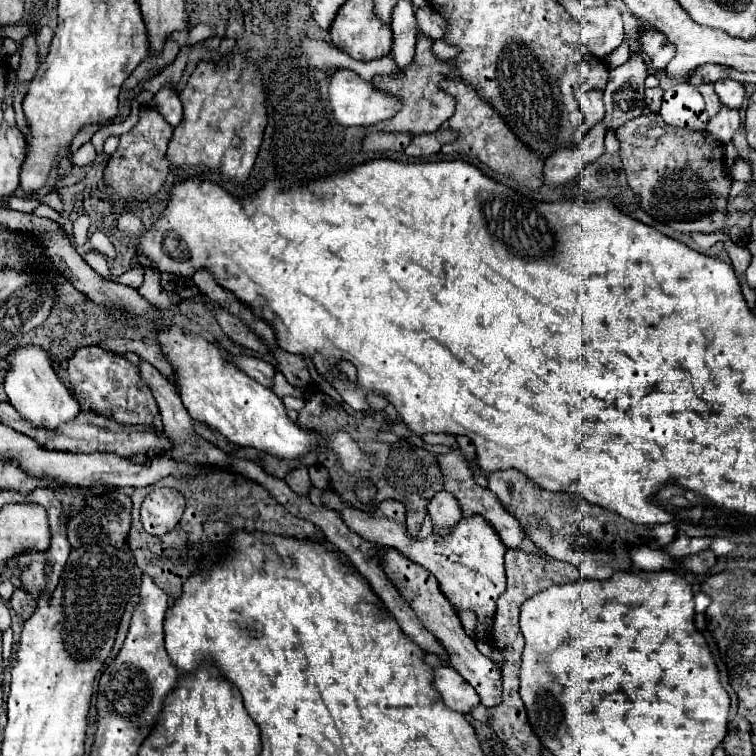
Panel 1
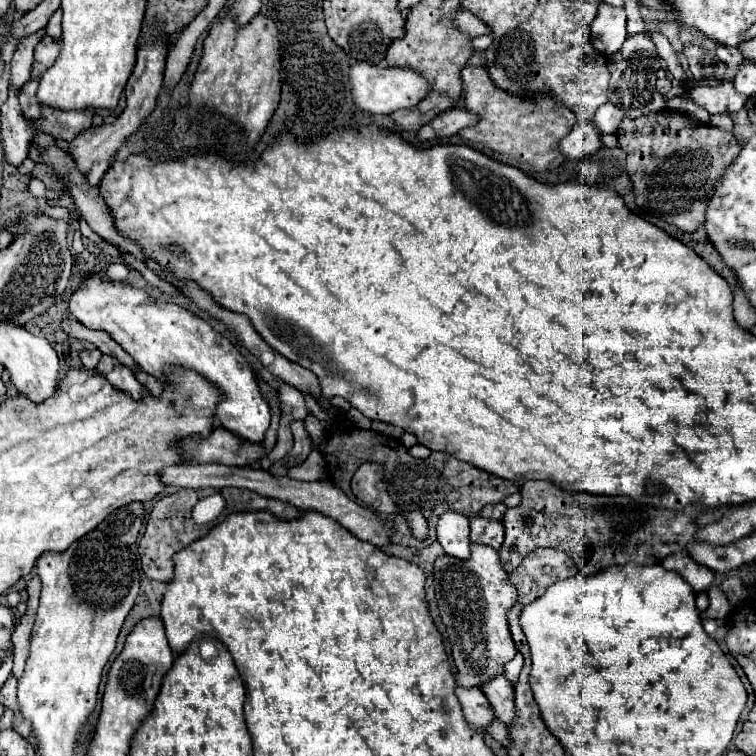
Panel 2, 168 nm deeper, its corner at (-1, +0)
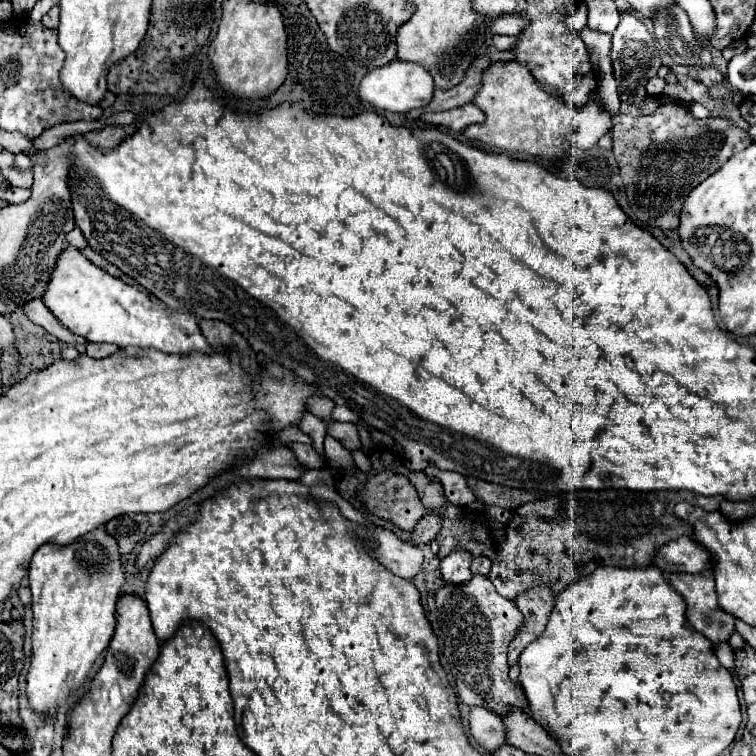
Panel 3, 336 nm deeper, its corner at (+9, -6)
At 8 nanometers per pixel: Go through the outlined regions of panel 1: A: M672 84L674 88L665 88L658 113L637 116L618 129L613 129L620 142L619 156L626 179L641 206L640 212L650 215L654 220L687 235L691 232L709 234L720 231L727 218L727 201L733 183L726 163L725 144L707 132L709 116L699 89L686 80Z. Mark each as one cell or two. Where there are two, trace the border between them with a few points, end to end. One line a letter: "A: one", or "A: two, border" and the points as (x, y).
A: two, border (656, 113), (674, 126), (706, 131)

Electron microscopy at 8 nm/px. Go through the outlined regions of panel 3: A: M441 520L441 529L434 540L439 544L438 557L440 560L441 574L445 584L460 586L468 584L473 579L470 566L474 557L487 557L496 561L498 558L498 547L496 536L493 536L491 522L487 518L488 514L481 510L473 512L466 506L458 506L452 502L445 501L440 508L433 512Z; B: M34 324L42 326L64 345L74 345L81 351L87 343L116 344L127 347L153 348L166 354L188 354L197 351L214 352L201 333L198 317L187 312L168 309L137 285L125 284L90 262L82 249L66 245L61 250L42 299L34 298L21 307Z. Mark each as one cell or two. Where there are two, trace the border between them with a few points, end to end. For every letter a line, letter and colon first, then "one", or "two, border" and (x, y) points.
A: two, border (474, 556), (467, 551), (456, 550), (440, 560)
B: two, border (42, 299), (44, 305), (66, 328), (76, 335), (80, 335), (87, 342)

